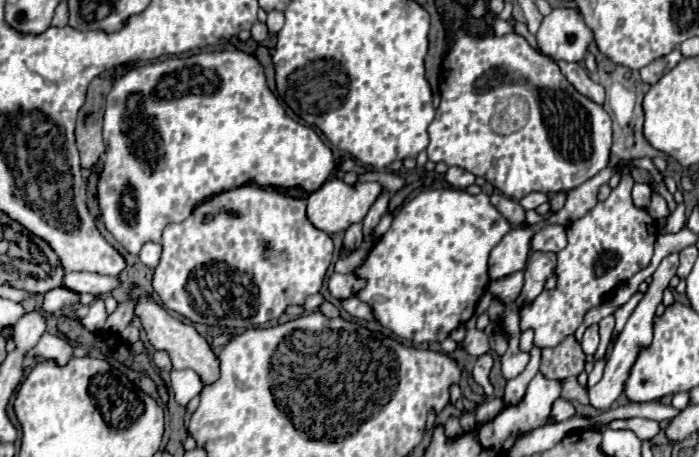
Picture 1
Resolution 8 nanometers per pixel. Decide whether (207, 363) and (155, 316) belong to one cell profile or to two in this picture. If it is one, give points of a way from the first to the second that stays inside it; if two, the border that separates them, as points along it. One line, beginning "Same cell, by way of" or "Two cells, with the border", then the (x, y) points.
Same cell, by way of (193, 352)

